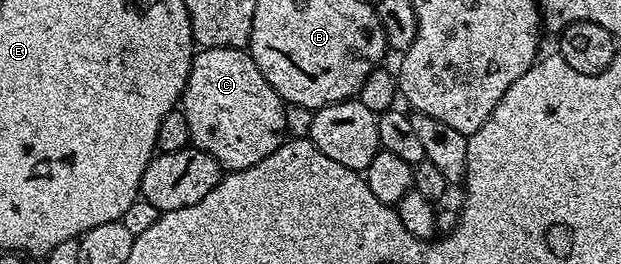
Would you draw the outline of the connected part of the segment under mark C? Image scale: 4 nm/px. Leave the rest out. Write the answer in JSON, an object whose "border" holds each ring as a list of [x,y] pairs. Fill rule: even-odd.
{"border":[[[244,48],[200,49],[193,57],[191,74],[179,101],[180,111],[187,118],[187,126],[191,126],[192,147],[211,154],[211,158],[215,158],[222,169],[230,172],[238,172],[247,166],[255,166],[255,162],[263,162],[267,154],[285,143],[285,105],[281,95],[270,86],[267,78],[263,78],[259,66],[255,66]]]}

